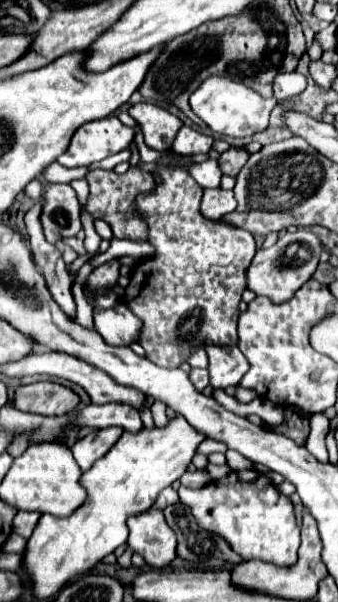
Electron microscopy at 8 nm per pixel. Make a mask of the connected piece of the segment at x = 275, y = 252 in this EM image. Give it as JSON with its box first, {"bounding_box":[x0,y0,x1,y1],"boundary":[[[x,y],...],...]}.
{"bounding_box":[248,228,322,304],"boundary":[[[298,228],[294,234],[286,232],[284,236],[278,238],[278,242],[272,248],[256,252],[248,268],[248,288],[258,296],[268,296],[274,304],[288,302],[294,296],[294,292],[304,282],[310,280],[320,262],[320,254],[322,254],[322,240],[314,232],[306,228]]]}

